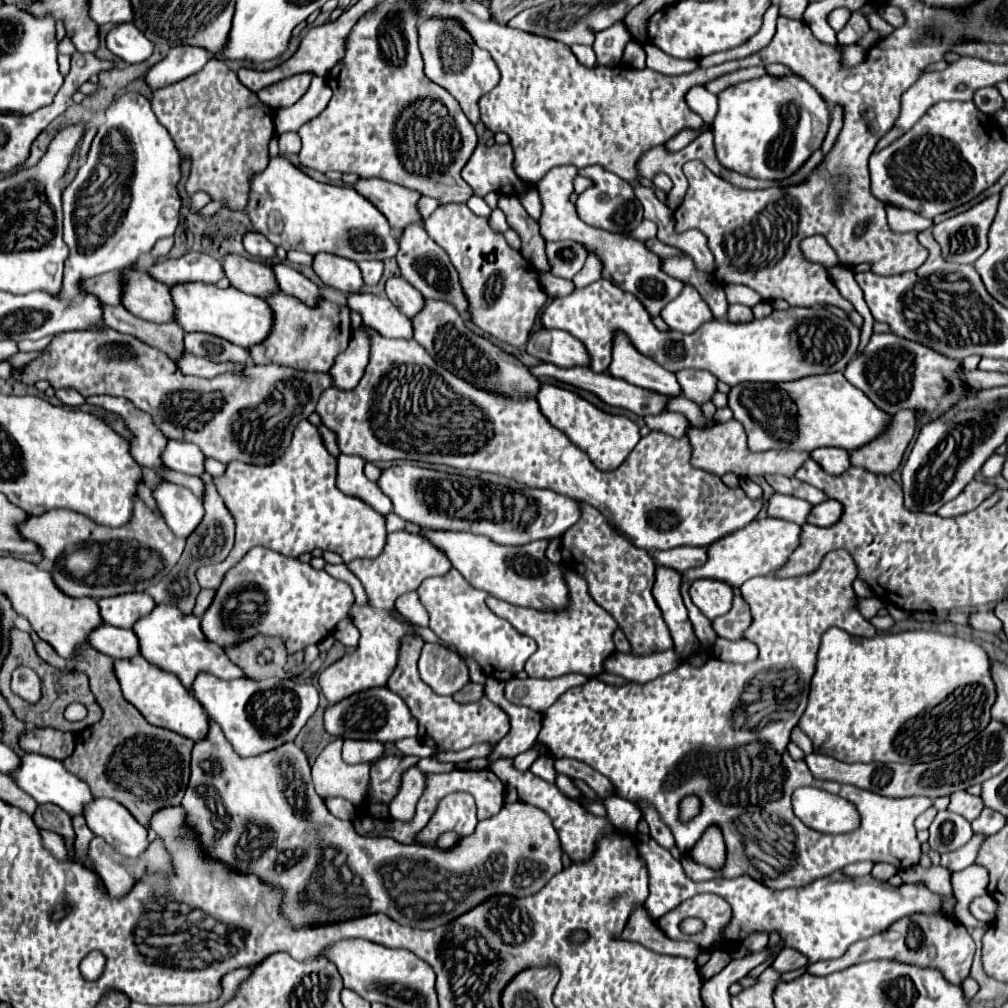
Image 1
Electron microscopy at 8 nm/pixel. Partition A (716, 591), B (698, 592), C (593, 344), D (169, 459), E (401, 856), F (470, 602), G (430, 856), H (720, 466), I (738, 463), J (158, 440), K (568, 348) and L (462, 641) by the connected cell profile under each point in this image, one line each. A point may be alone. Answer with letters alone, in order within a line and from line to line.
A B
C
D
E G
F L
H I
J
K

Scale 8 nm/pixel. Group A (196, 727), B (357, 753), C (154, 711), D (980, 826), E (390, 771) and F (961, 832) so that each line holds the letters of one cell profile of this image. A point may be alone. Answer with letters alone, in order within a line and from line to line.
A C
B
D
E
F

